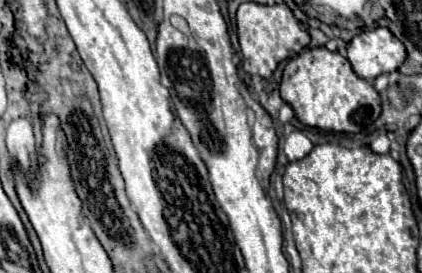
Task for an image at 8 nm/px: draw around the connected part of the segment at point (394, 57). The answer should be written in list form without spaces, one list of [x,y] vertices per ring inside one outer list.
[[[387,27],[361,31],[347,45],[347,59],[353,71],[367,81],[381,73],[397,71],[405,55],[403,43]]]

